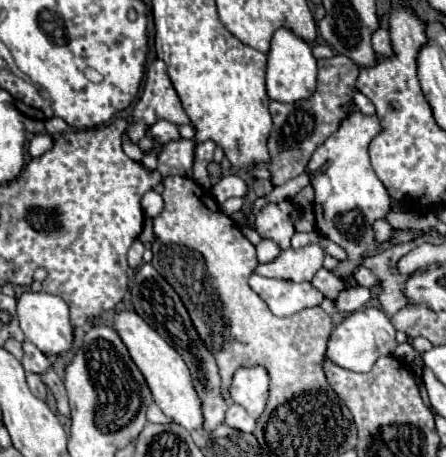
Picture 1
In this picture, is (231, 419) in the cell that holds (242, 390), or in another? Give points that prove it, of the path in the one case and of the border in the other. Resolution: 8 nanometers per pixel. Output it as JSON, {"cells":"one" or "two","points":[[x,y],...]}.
{"cells":"two","points":[[231,402],[235,404],[240,404],[256,421]]}

